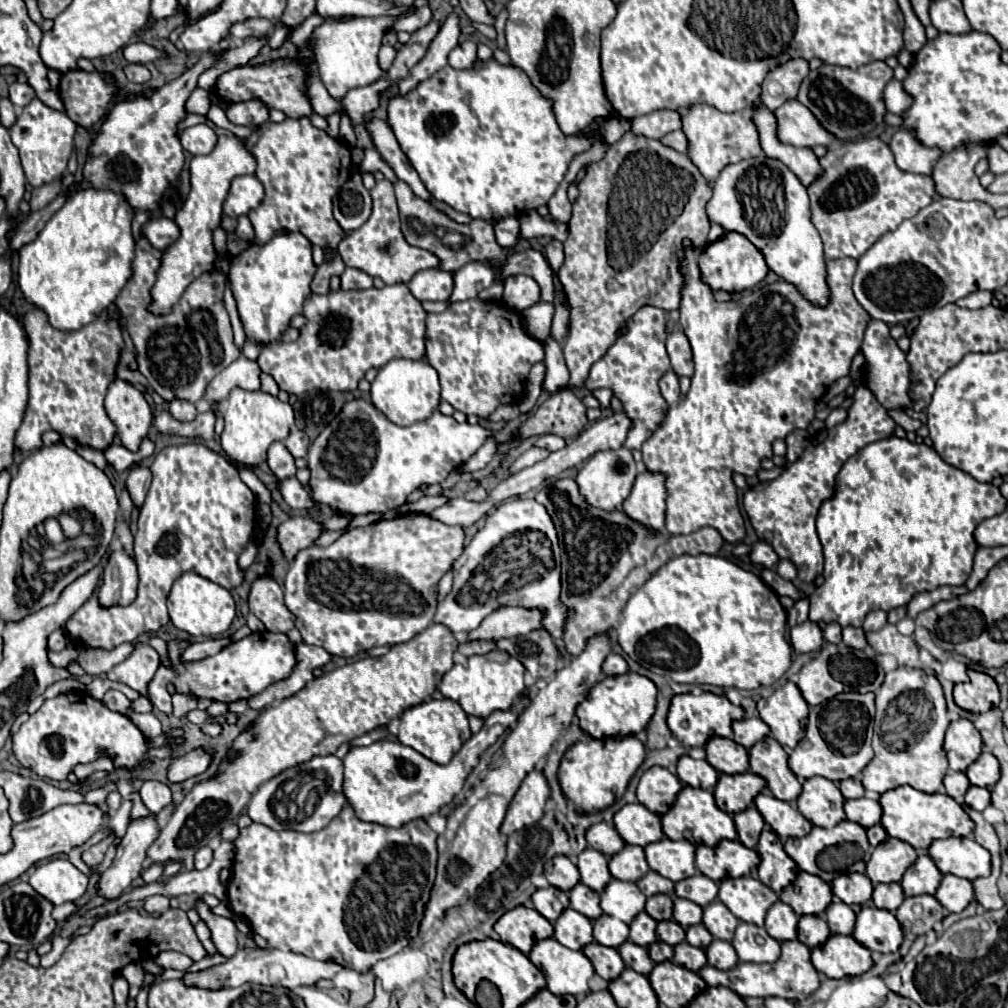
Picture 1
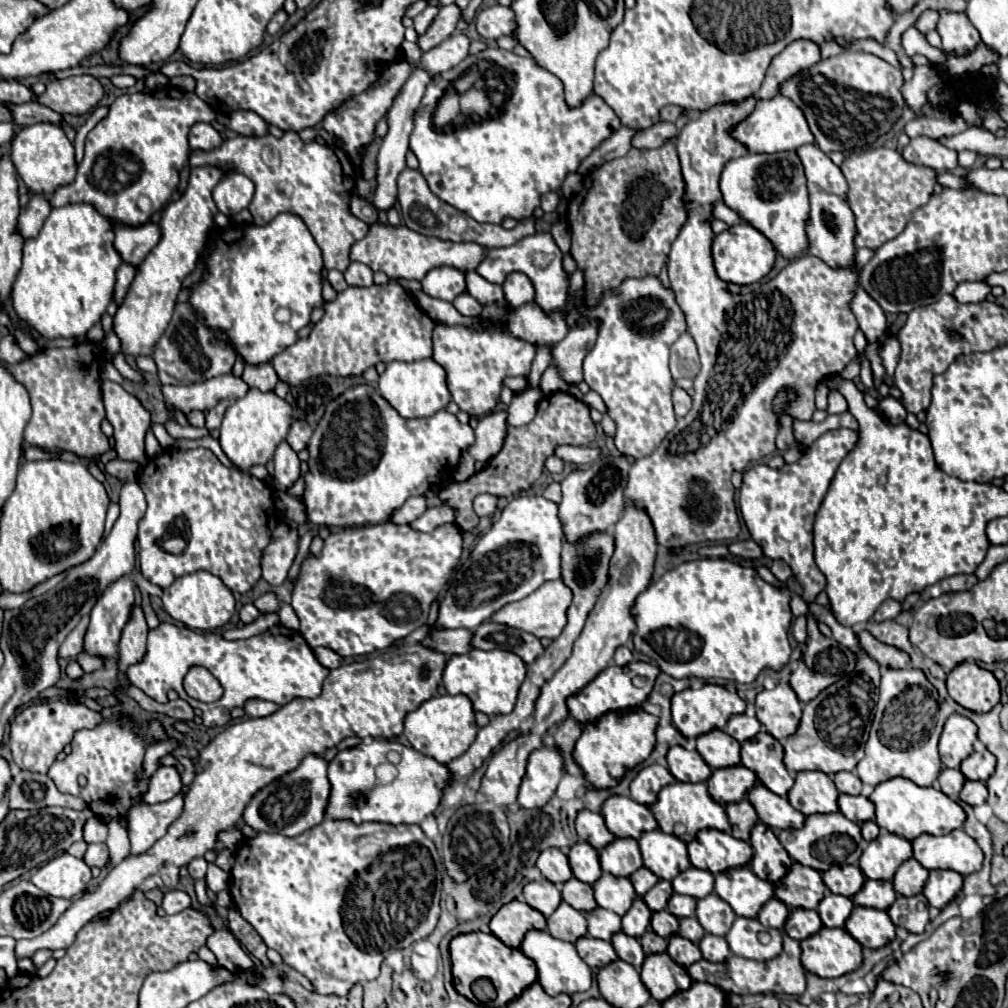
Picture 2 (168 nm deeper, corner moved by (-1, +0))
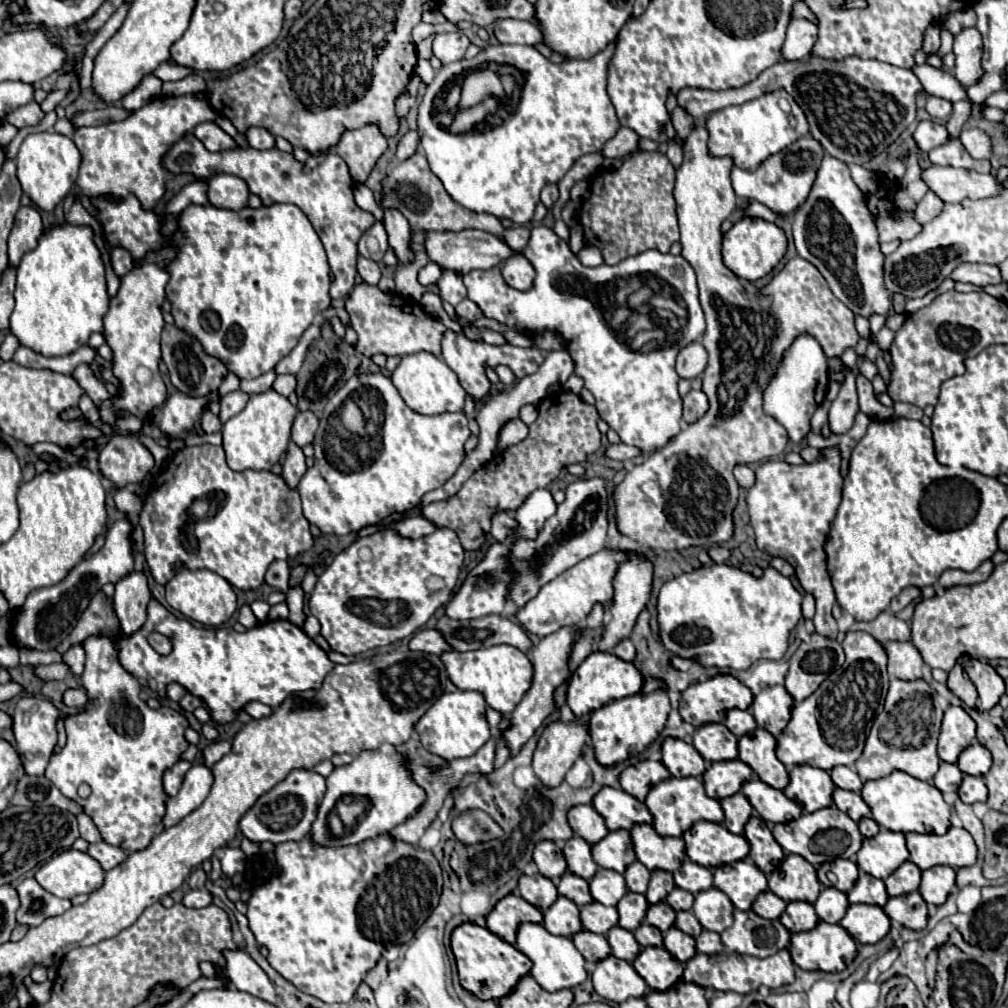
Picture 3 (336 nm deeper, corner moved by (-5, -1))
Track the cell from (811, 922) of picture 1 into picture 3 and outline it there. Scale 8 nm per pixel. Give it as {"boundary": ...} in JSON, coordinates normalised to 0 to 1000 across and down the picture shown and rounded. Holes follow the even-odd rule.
{"boundary":[[[782,895],[780,903],[774,909],[774,915],[784,925],[800,925],[812,917],[812,909],[808,905],[808,899],[802,895]]]}

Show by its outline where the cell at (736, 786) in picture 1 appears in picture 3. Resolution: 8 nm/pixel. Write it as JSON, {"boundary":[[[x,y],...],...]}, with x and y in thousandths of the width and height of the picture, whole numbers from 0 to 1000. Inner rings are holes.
{"boundary":[[[734,754],[708,756],[696,770],[700,788],[708,794],[722,792],[730,788],[740,774],[746,772],[746,762]]]}

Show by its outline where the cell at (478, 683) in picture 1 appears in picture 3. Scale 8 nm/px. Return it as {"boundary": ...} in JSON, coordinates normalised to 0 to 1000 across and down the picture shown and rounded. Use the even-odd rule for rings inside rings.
{"boundary":[[[486,641],[470,647],[440,647],[437,655],[442,661],[442,667],[452,683],[456,685],[474,685],[478,687],[482,698],[494,704],[498,710],[504,710],[518,694],[518,690],[528,681],[528,657],[524,651],[510,641]]]}

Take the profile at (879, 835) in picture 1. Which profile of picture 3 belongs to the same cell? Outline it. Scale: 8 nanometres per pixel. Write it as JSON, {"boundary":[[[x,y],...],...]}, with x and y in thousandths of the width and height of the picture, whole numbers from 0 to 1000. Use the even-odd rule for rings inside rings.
{"boundary":[[[855,812],[853,815],[851,815],[851,819],[853,819],[853,827],[855,829],[859,829],[859,831],[865,831],[867,827],[871,827],[871,817],[865,813],[865,812]]]}

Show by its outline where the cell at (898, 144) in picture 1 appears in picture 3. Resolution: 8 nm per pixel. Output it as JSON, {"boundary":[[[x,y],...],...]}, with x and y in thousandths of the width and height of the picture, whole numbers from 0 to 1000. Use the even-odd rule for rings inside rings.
{"boundary":[[[952,139],[940,141],[940,145],[931,145],[929,149],[921,151],[923,161],[931,165],[946,165],[946,167],[958,167],[966,171],[980,173],[982,171],[982,161],[980,159],[966,159],[960,149],[954,145]]]}

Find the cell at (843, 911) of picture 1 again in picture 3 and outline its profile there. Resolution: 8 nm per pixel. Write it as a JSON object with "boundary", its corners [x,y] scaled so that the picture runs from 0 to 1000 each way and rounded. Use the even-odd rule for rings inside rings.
{"boundary":[[[827,879],[815,881],[813,889],[808,895],[808,903],[810,903],[812,911],[817,915],[823,915],[823,917],[831,917],[835,913],[835,909],[839,907],[841,899],[843,899],[843,895],[841,895],[839,887],[829,883]]]}

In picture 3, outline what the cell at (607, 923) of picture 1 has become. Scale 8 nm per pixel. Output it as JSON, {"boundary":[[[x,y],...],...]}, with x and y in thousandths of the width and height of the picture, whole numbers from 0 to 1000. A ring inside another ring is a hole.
{"boundary":[[[587,895],[575,901],[575,913],[579,923],[585,923],[589,927],[601,927],[607,919],[613,917],[613,905],[609,899]]]}

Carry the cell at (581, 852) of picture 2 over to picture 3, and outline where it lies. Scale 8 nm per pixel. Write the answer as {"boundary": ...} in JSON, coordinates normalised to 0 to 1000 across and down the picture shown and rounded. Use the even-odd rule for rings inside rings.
{"boundary":[[[567,829],[567,831],[562,835],[562,839],[560,839],[558,845],[560,845],[560,851],[562,851],[562,855],[563,855],[563,863],[565,863],[567,867],[571,867],[571,869],[575,869],[575,871],[579,871],[579,873],[585,873],[585,871],[591,867],[593,859],[591,859],[591,855],[587,853],[585,837],[579,835],[577,831]]]}

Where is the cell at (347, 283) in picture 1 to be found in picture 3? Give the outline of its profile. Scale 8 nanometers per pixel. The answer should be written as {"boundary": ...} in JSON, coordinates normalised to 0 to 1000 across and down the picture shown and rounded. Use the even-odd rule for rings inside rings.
{"boundary":[[[357,254],[355,256],[355,272],[359,274],[359,278],[361,280],[365,280],[365,282],[375,282],[375,278],[377,278],[377,274],[379,274],[379,266],[377,266],[377,262],[375,260],[371,260],[371,258],[365,258],[365,256],[361,256],[361,254]]]}

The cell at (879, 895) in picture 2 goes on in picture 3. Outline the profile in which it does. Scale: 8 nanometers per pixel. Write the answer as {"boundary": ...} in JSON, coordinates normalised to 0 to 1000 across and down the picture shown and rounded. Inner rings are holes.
{"boundary":[[[853,865],[849,879],[841,885],[841,893],[843,897],[869,897],[869,899],[877,899],[881,893],[879,887],[879,879],[875,873],[865,871],[863,867]]]}

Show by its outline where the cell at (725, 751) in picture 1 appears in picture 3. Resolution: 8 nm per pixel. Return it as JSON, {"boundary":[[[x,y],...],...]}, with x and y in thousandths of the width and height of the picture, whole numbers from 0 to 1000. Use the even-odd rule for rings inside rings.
{"boundary":[[[712,716],[698,718],[688,724],[688,742],[692,748],[702,754],[702,756],[712,756],[712,754],[728,754],[732,750],[732,734],[730,730]]]}

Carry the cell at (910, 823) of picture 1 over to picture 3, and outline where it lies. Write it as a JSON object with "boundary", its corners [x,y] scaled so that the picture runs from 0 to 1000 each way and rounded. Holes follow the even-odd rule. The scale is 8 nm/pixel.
{"boundary":[[[887,764],[885,768],[863,774],[855,780],[855,794],[863,800],[865,812],[871,819],[877,819],[887,825],[913,825],[913,827],[937,827],[942,821],[942,806],[944,802],[937,796],[933,784],[927,778],[915,776],[895,764]]]}

